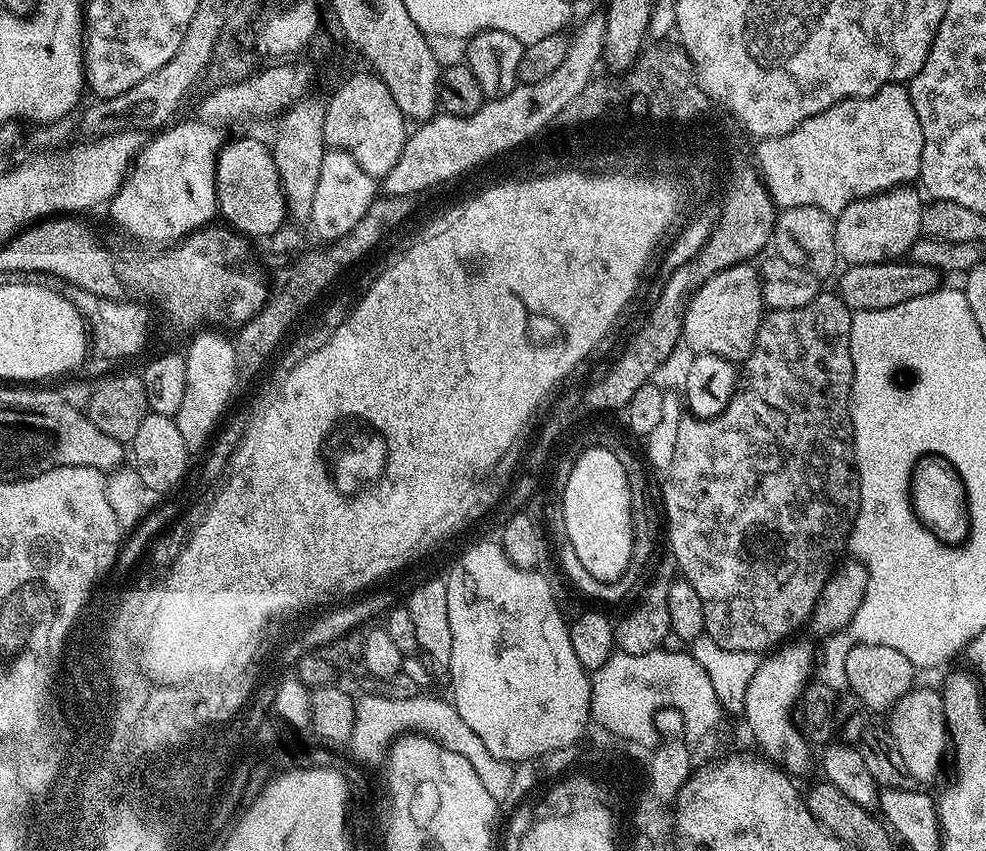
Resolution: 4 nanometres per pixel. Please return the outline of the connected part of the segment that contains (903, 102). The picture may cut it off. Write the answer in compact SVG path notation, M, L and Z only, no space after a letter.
M887 84L872 96L838 102L830 110L806 118L806 122L786 134L763 137L755 145L754 160L777 209L818 206L835 218L853 200L867 200L892 188L911 185L920 174L923 145L922 126L918 114L914 114L914 102L907 87Z

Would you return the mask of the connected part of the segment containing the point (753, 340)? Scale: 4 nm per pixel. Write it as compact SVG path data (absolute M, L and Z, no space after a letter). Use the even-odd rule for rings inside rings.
M714 274L688 304L682 340L693 348L693 353L709 352L733 362L744 362L758 343L760 323L765 315L766 305L759 279L746 286L735 278L726 278L725 274Z

